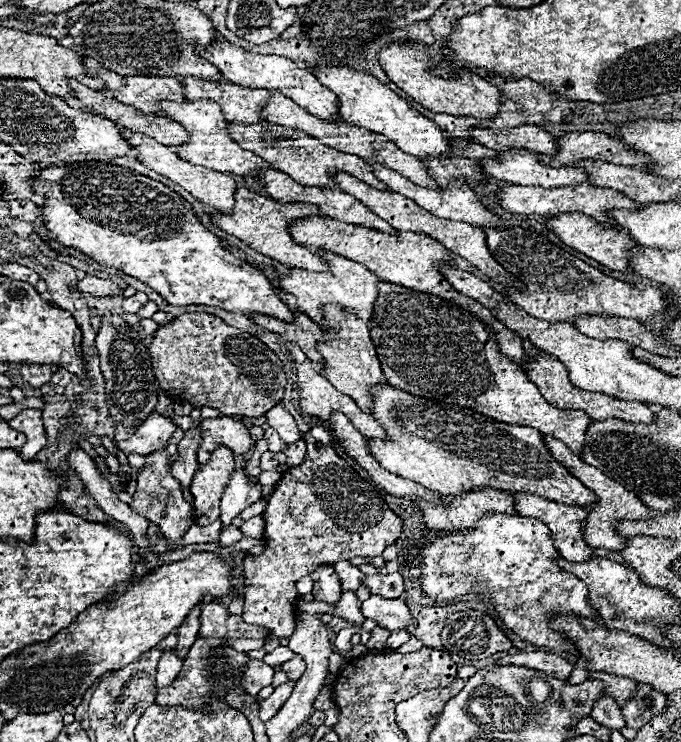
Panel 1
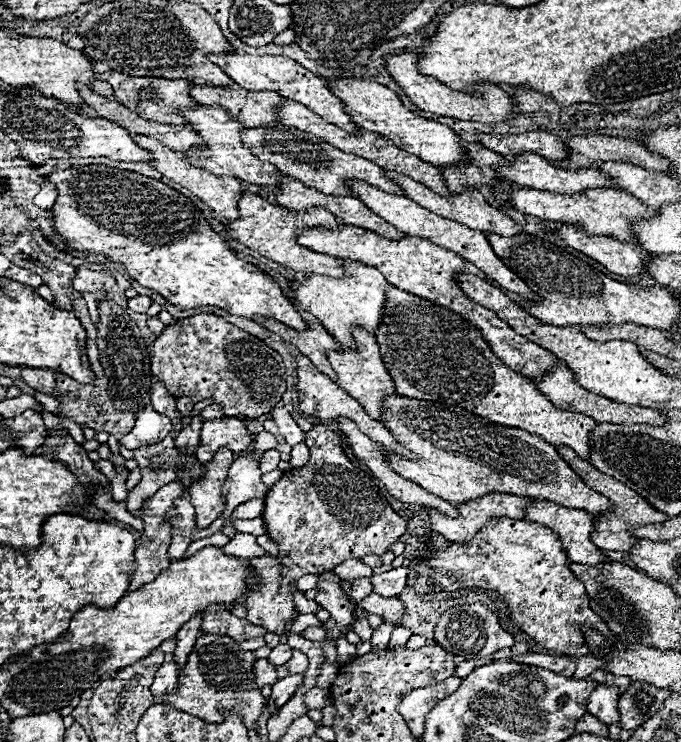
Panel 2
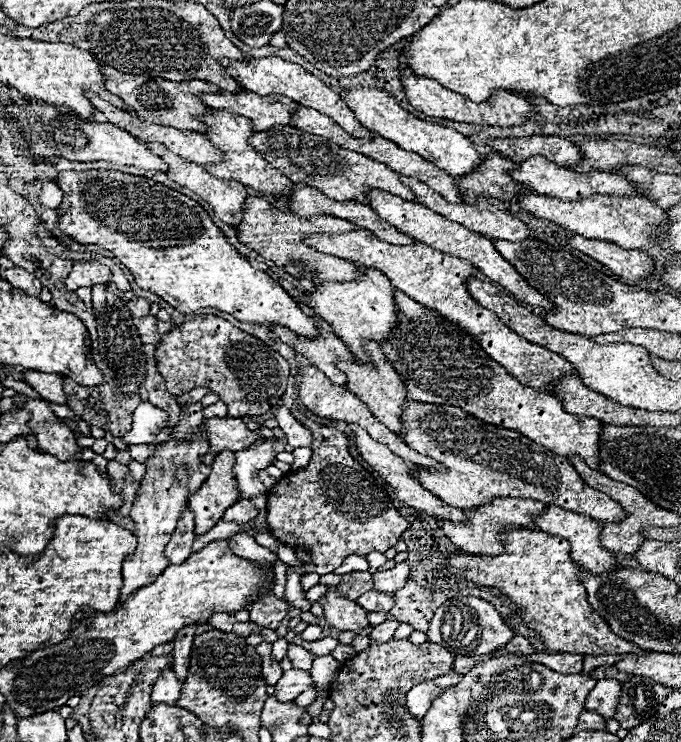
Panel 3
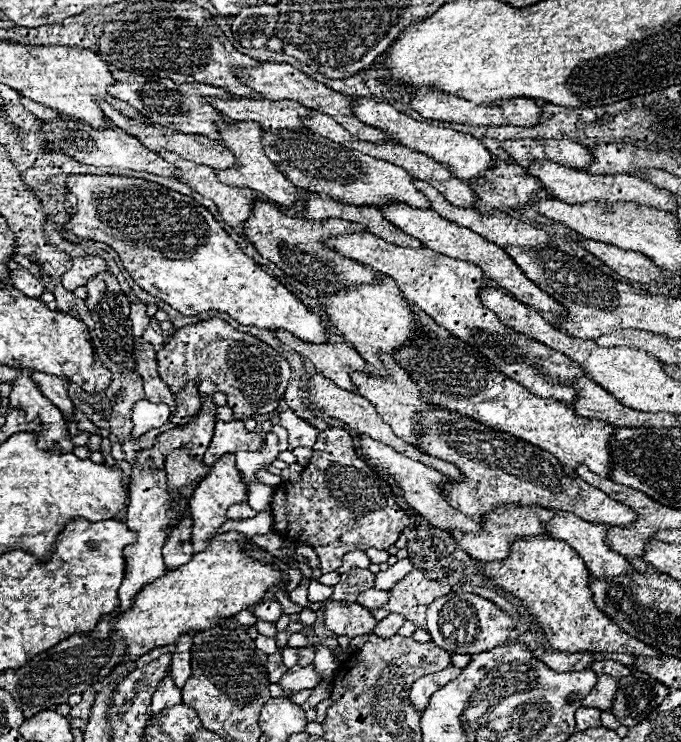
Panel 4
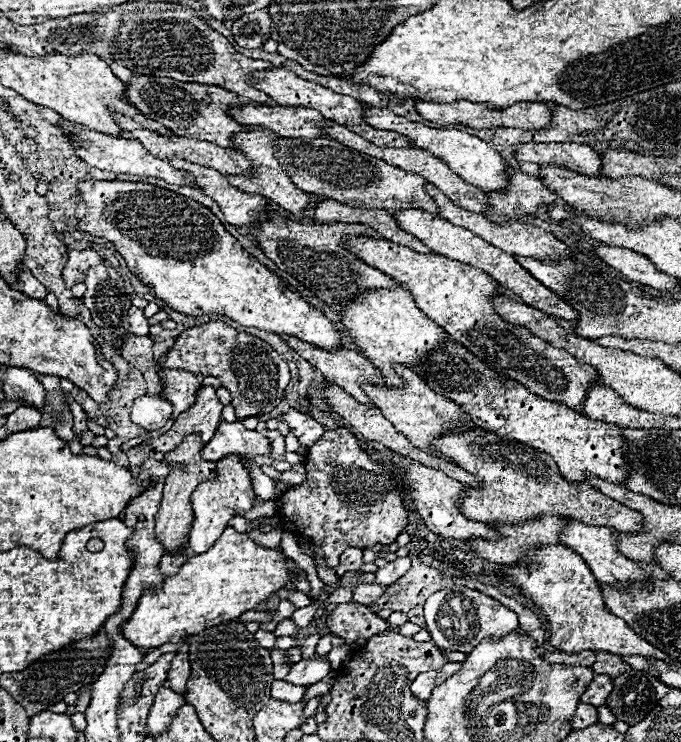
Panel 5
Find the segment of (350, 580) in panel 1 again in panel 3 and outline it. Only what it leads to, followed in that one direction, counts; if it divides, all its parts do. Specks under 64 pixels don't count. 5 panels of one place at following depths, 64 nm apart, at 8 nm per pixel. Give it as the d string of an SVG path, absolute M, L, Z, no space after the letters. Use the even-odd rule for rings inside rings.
M348 556L348 558L344 558L344 562L342 562L342 566L338 566L336 570L334 570L334 574L350 574L350 572L368 572L370 570L370 566L368 566L368 562L366 562L366 556Z

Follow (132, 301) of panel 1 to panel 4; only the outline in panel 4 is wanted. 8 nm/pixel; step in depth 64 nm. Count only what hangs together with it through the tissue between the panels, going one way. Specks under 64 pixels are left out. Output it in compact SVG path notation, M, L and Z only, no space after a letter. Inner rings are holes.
M130 304L130 320L132 320L132 330L134 330L134 336L142 336L144 328L148 326L150 318L146 316L146 304Z

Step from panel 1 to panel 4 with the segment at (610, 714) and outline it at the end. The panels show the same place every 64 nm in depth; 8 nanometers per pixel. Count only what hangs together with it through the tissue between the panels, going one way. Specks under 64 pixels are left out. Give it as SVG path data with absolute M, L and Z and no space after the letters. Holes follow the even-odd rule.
M600 676L590 694L582 700L584 706L596 706L598 710L612 710L612 698L616 696L618 682L612 676Z

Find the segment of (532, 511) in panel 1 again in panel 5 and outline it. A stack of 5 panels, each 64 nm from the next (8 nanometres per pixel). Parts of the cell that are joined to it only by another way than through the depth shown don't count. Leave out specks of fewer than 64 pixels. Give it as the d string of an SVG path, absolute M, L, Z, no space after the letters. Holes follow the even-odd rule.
M564 518L564 522L566 524L564 524L564 530L560 532L560 540L568 548L576 550L576 554L580 554L586 560L586 564L590 566L590 570L598 582L644 582L644 580L648 580L648 576L638 568L636 562L632 562L630 558L626 558L618 552L616 538L610 528L580 524L570 518Z

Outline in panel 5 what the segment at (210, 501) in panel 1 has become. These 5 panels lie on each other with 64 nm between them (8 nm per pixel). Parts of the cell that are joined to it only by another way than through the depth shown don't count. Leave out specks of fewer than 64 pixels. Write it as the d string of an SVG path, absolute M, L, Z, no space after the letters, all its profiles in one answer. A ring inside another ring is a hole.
M228 454L222 460L216 462L216 478L200 483L192 493L192 510L194 510L194 520L192 520L192 530L188 534L188 546L200 554L206 552L212 542L224 532L226 524L230 518L236 516L236 512L250 510L252 508L252 482L250 482L250 470L244 468L238 460L236 454Z

